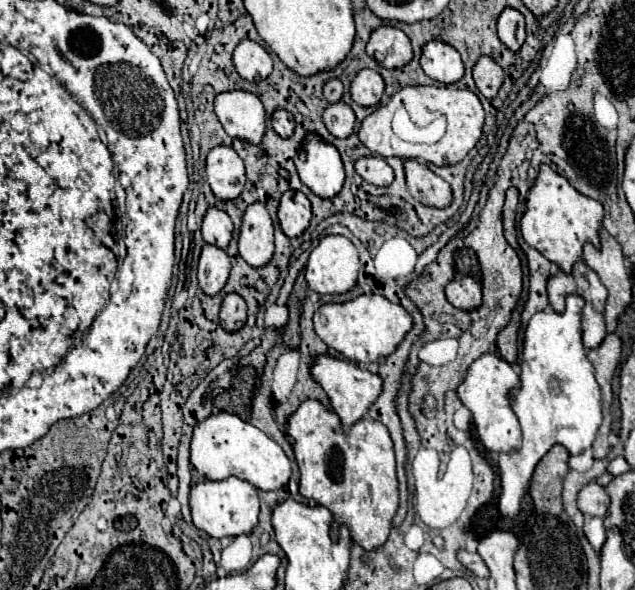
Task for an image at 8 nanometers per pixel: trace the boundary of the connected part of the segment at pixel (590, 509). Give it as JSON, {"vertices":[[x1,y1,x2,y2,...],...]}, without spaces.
{"vertices":[[589,482,577,494,577,506,585,516,601,516,609,506,609,496,597,482]]}

